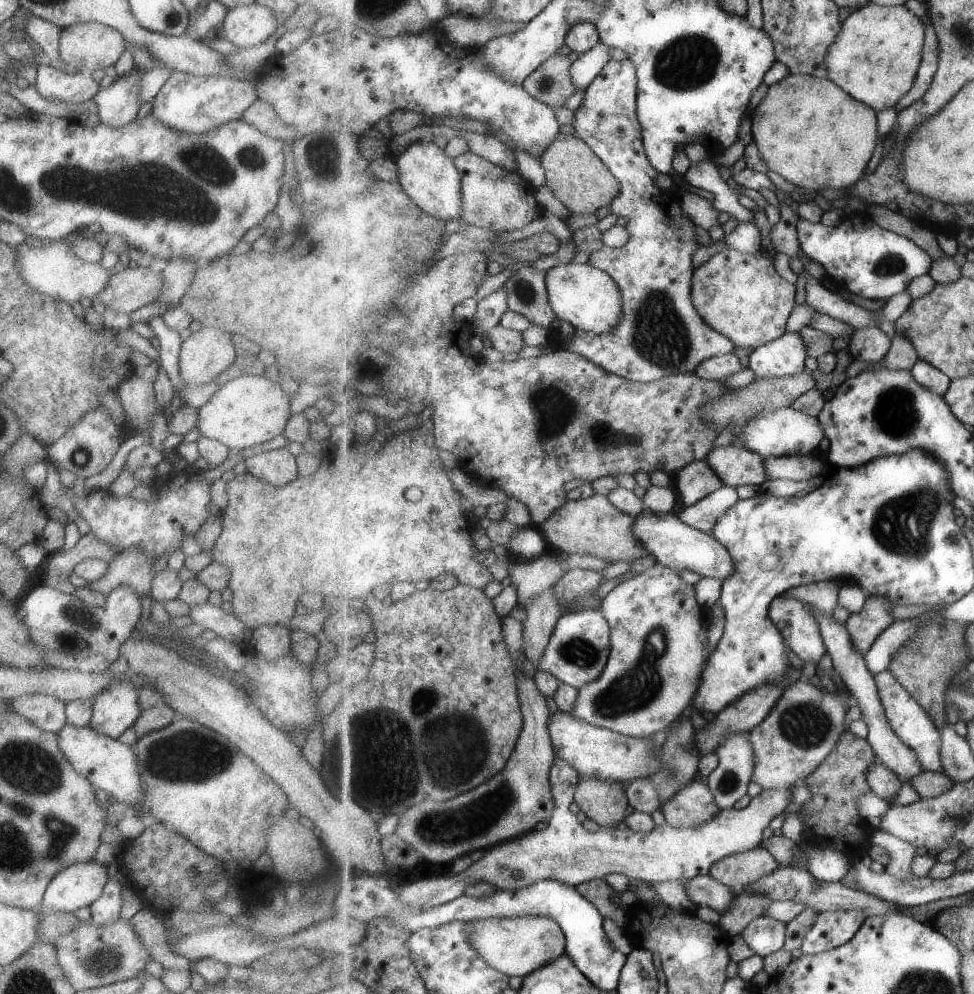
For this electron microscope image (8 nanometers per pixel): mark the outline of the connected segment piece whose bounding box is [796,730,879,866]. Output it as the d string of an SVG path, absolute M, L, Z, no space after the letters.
M845 731L837 748L825 759L819 768L806 778L807 788L812 797L802 804L797 817L803 824L803 839L809 845L820 849L832 848L841 851L850 858L855 866L862 860L873 845L870 840L875 832L859 812L858 800L863 796L871 796L868 774L879 756L866 738L861 738Z

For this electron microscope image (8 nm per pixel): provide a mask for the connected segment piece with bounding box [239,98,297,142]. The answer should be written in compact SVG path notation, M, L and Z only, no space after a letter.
M255 99L240 116L239 120L253 125L259 132L274 139L292 142L297 138L295 131L277 115L273 106L261 99Z

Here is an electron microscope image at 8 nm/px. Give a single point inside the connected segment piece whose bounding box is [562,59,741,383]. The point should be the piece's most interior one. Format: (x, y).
(661, 333)

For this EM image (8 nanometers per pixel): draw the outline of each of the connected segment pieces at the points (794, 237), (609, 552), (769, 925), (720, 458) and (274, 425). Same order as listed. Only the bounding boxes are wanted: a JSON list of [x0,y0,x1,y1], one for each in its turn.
[[771,204,802,257],[539,494,650,563],[740,917,787,957],[707,444,772,488],[197,375,290,451]]

